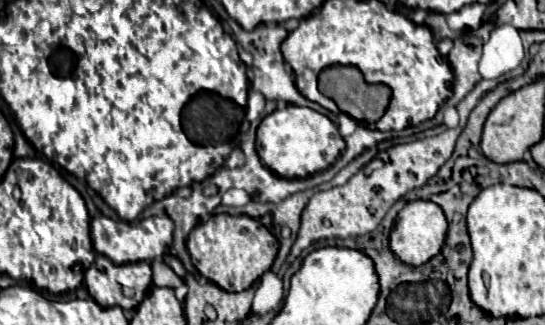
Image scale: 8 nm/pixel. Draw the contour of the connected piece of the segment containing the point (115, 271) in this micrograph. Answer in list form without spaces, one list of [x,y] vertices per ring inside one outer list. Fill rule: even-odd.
[[[96,255],[96,261],[86,271],[84,277],[90,297],[100,307],[122,307],[122,309],[134,309],[142,297],[146,295],[150,283],[152,283],[152,269],[148,263],[126,263],[116,265],[104,255]],[[122,287],[136,289],[136,295],[132,299],[126,299],[122,295]],[[98,289],[100,289],[100,301],[98,301]],[[114,299],[114,301],[112,301]]]

